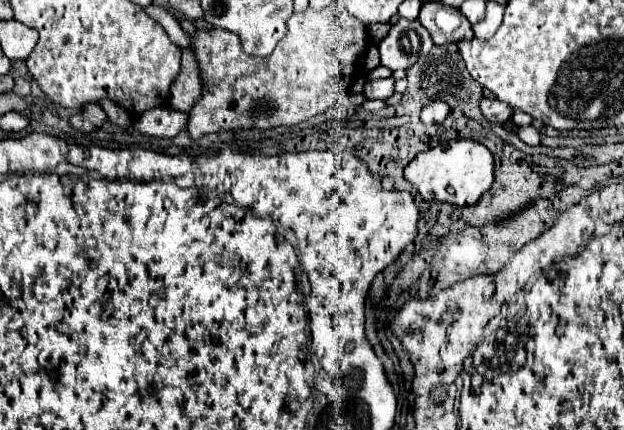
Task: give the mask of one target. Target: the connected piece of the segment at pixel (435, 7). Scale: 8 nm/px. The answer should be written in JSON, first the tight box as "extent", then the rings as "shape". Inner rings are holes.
{"extent":[419,1,473,45],"shape":[[[427,1],[421,7],[419,21],[429,31],[435,45],[473,39],[471,23],[463,17],[463,13],[441,1]]]}

